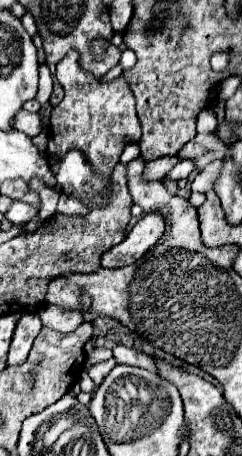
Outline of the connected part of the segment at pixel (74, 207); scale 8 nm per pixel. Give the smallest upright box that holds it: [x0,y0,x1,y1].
[56,196,88,216]

